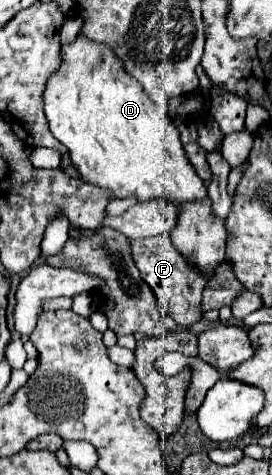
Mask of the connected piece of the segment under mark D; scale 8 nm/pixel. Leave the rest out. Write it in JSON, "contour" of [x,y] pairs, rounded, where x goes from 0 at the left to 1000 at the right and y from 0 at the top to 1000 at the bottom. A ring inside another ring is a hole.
{"contour":[[[279,80],[257,97],[228,101],[228,139],[221,147],[176,168],[169,177],[169,194],[162,194],[162,236],[169,236],[169,248],[176,248],[176,261],[184,261],[184,274],[199,282],[199,291],[235,303],[250,312],[250,324],[257,324],[257,337],[272,345],[272,354],[287,358],[287,366],[301,371],[309,383],[324,387],[346,387],[346,392],[368,392],[368,396],[390,396],[404,404],[404,417],[412,421],[449,421],[449,417],[500,417],[507,425],[551,425],[566,417],[610,417],[610,425],[640,425],[640,434],[662,434],[669,425],[728,425],[743,417],[765,413],[765,400],[757,400],[757,387],[728,375],[728,366],[713,366],[713,349],[699,349],[699,337],[684,333],[684,320],[676,320],[676,307],[662,299],[662,282],[654,282],[654,269],[647,269],[647,257],[618,244],[618,236],[588,232],[522,189],[522,181],[456,147],[449,131],[375,93],[346,93],[316,80]]]}

